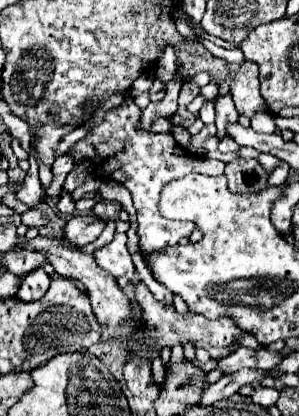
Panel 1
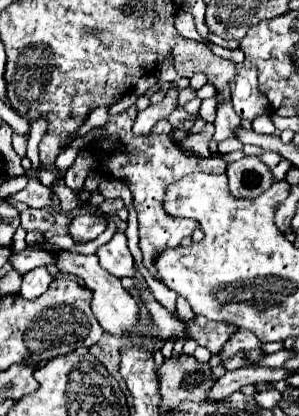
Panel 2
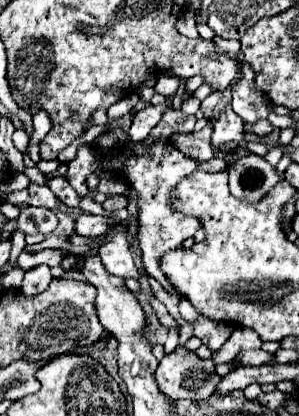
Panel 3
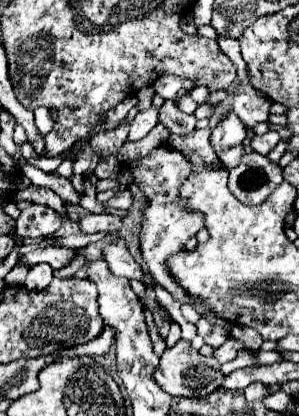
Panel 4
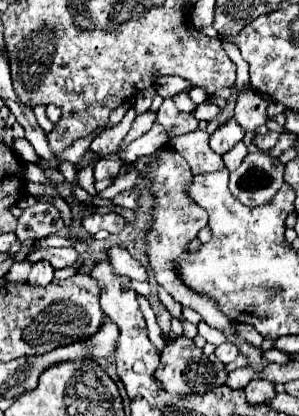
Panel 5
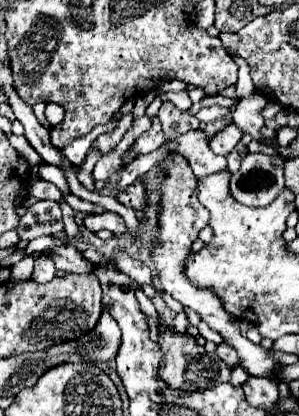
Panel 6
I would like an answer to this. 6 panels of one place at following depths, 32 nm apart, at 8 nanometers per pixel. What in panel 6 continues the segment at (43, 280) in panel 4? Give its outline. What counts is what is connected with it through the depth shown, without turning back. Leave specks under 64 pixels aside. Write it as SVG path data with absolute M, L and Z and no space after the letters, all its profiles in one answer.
M54 246L46 248L46 250L36 258L32 280L36 280L36 282L48 282L48 280L52 280L52 278L56 276L56 266L54 266L54 260L52 260L52 250L54 250Z

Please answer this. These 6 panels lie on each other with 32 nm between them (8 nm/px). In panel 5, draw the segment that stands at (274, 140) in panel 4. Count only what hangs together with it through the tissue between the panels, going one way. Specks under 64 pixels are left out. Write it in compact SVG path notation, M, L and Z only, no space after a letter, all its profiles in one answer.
M271 131L266 135L256 135L252 142L260 149L261 152L266 152L276 145L278 138L279 133Z

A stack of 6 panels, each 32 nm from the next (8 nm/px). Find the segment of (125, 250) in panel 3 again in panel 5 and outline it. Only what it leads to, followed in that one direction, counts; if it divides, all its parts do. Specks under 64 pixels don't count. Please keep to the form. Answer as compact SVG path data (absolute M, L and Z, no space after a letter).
M114 246L110 248L108 254L110 254L108 262L112 264L116 274L128 276L130 280L138 280L138 282L148 282L148 268L142 266L138 260L134 260L124 248Z

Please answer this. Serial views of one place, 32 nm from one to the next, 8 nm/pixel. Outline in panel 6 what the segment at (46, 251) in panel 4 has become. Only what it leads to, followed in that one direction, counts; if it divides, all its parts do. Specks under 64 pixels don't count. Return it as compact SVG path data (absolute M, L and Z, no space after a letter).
M66 244L54 250L54 264L58 270L64 272L72 272L72 274L94 274L96 264L92 264L90 260L84 258L84 254L80 250L76 250L74 244Z

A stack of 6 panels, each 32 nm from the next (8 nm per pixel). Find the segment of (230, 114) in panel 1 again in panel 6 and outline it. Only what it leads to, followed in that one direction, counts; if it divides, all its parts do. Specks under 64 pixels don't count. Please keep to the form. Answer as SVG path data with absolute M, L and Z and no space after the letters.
M230 124L210 140L210 150L218 156L228 156L236 148L240 138L242 138L242 132L234 124Z

